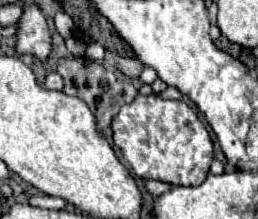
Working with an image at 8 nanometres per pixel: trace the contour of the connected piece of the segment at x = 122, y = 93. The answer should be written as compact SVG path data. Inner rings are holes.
M88 58L60 60L58 74L64 78L64 92L68 96L76 96L76 98L80 98L80 100L86 102L86 106L96 116L98 130L102 130L102 132L110 126L110 120L118 114L120 106L130 104L136 98L136 94L138 94L138 90L130 82L120 80L114 72L106 70L100 62L94 62L94 60L88 60Z

